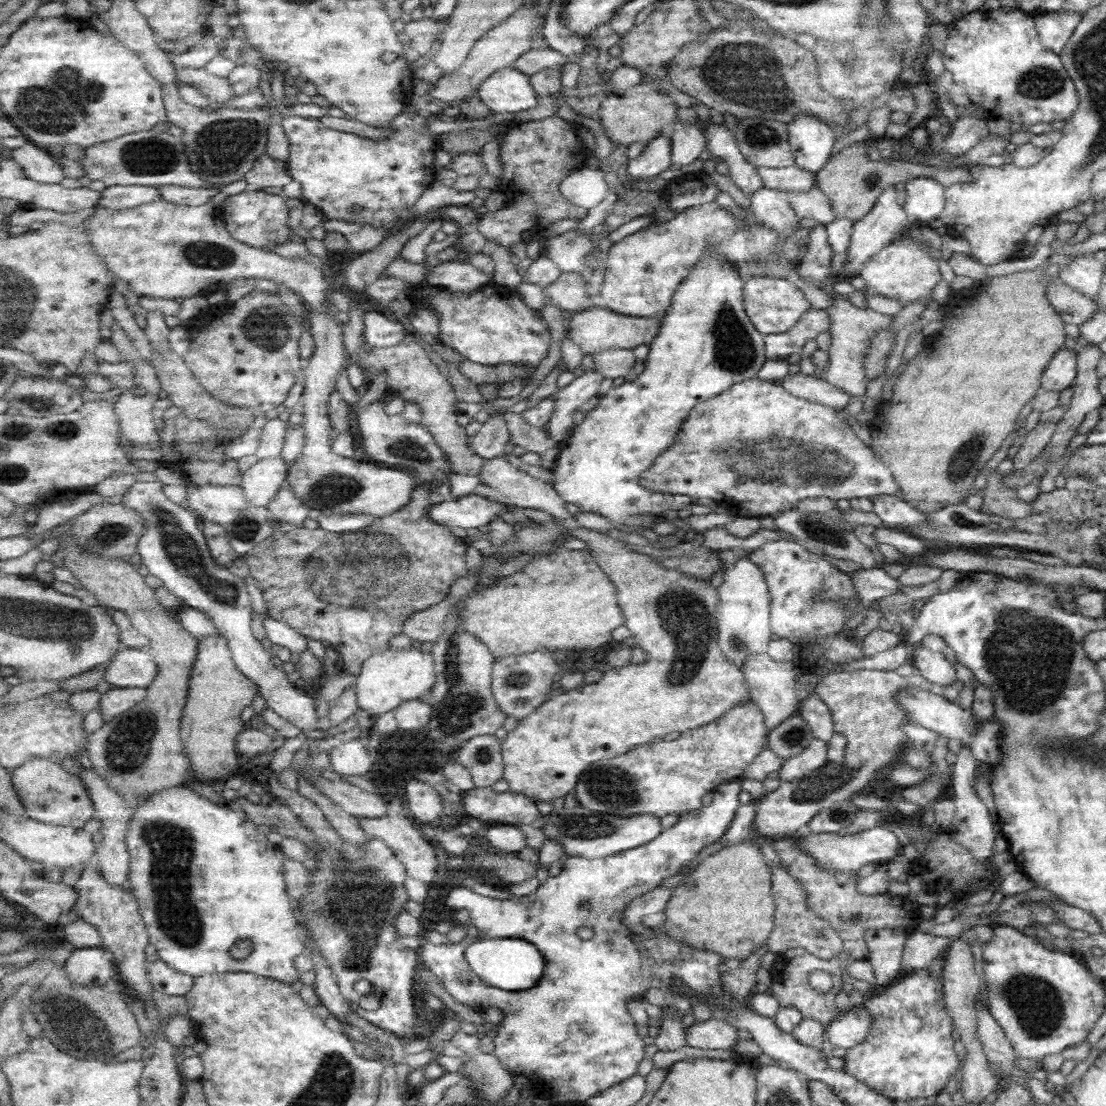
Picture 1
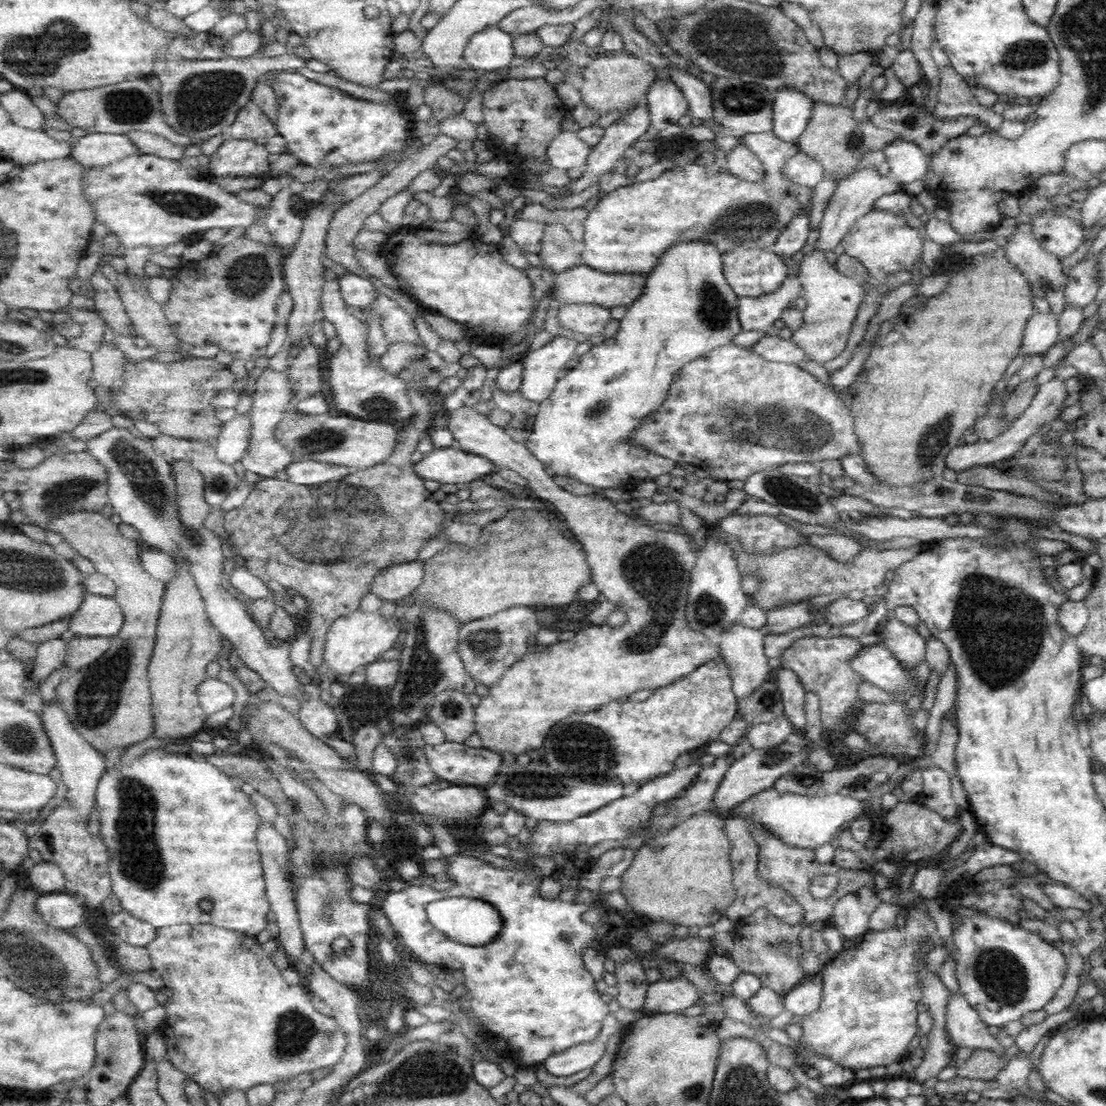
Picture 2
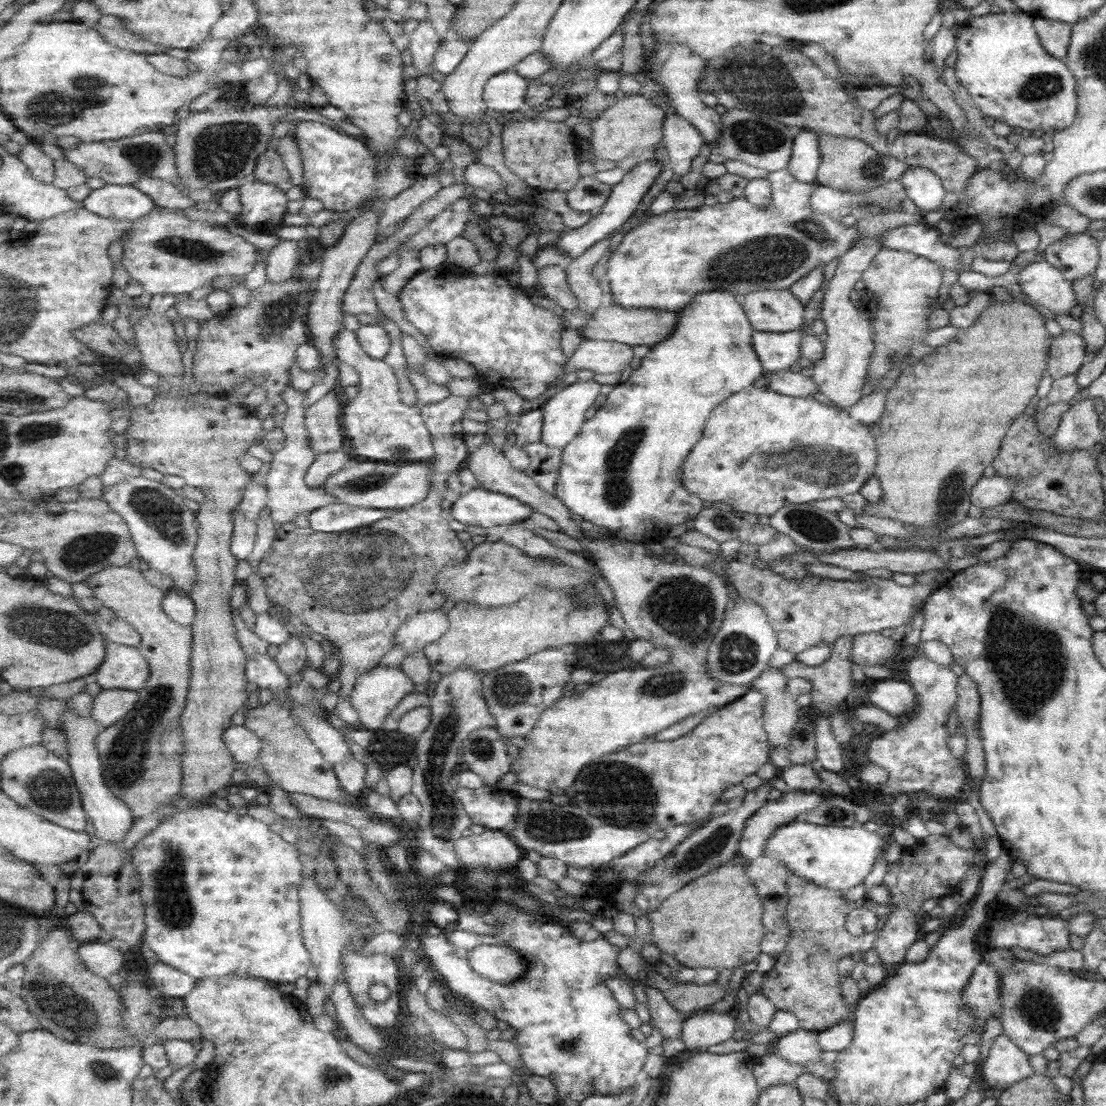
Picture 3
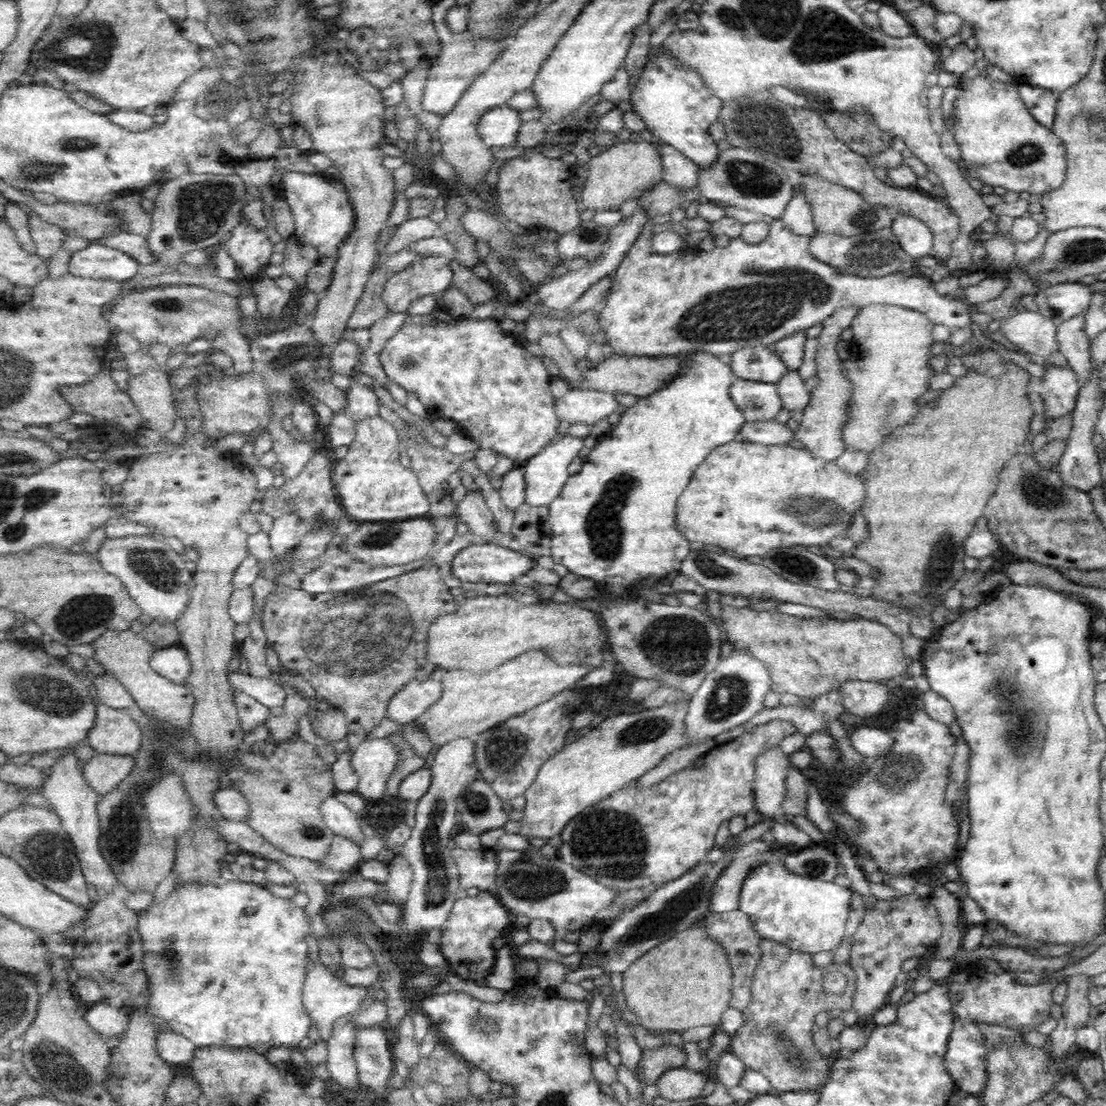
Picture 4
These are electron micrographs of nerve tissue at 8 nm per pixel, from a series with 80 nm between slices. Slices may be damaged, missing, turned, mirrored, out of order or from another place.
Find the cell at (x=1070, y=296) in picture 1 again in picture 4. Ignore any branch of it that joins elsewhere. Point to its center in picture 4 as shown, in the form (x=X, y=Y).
(x=1033, y=334)

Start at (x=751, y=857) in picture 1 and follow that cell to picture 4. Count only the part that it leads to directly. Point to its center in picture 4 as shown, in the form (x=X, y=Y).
(x=687, y=982)

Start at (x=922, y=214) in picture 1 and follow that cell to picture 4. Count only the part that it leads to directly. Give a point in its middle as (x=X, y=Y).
(x=914, y=238)

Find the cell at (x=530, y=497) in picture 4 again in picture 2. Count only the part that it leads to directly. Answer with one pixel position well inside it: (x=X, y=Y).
(x=543, y=366)

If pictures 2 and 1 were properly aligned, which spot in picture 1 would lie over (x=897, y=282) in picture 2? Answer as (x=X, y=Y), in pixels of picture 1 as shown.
(x=918, y=315)

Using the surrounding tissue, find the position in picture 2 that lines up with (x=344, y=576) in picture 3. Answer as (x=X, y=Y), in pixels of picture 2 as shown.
(x=317, y=530)

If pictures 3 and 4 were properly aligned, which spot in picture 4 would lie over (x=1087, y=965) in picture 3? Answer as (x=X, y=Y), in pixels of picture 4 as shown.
(x=1061, y=1030)

